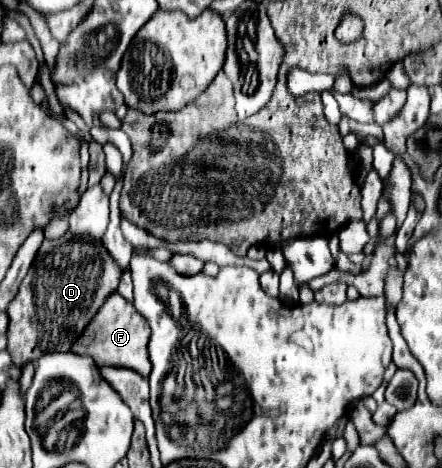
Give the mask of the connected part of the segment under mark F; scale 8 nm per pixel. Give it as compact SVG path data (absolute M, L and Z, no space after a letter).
M113 292L109 300L99 308L97 316L87 324L85 332L77 338L73 344L75 354L89 354L97 362L97 366L125 366L133 368L141 376L149 376L151 362L147 354L147 342L149 342L149 324L147 320L133 308L131 302L127 302L119 292Z

